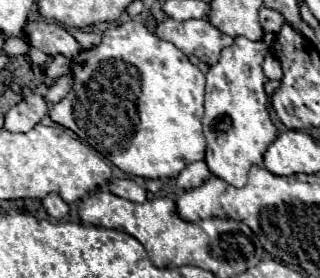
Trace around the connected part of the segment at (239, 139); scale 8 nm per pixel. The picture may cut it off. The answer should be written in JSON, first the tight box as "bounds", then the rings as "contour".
{"bounds":[204,37,276,187],"contour":[[[236,37],[234,45],[226,47],[222,51],[220,61],[210,67],[210,71],[206,73],[206,95],[204,95],[204,135],[208,141],[206,147],[206,165],[210,167],[210,171],[224,179],[226,183],[234,185],[234,187],[244,187],[244,183],[248,181],[248,171],[254,165],[262,165],[262,155],[268,149],[268,145],[276,139],[276,127],[270,119],[270,111],[268,111],[268,95],[264,91],[264,81],[266,75],[262,73],[262,59],[268,53],[268,45],[264,41],[250,41],[244,37]]]}

